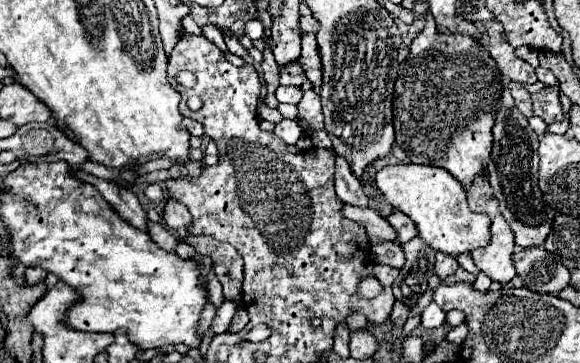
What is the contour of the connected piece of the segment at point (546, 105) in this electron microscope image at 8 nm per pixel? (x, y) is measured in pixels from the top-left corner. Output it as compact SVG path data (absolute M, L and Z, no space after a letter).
M545 87L543 91L533 95L533 111L537 117L541 117L547 125L563 119L563 109L559 103L559 91L557 87Z

